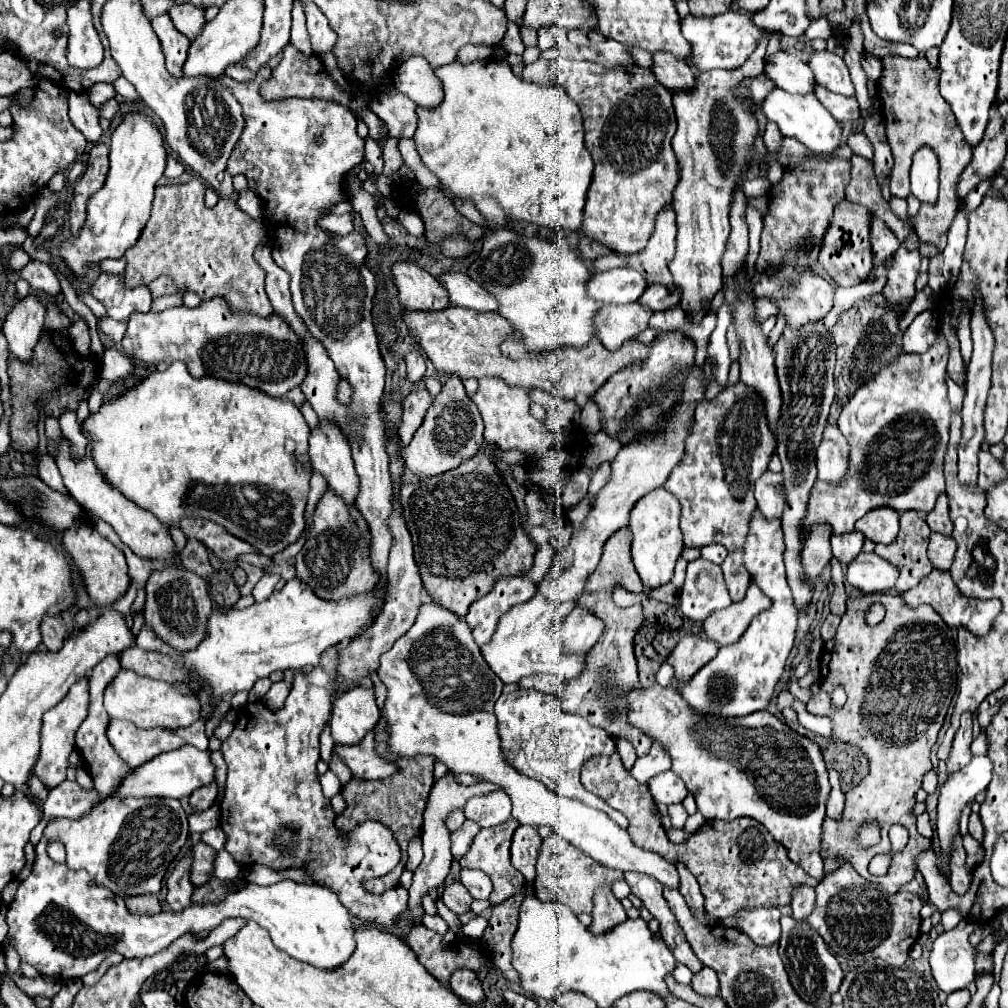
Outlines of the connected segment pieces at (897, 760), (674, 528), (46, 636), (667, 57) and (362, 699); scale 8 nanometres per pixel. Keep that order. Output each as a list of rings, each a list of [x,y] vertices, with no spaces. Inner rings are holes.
[[[877,593],[877,595],[863,595],[859,599],[847,601],[847,611],[837,627],[837,635],[831,639],[831,643],[829,641],[825,643],[825,649],[829,653],[829,661],[827,661],[827,667],[821,667],[821,691],[809,699],[807,711],[813,715],[825,715],[833,719],[833,739],[859,747],[859,751],[869,757],[869,775],[863,777],[863,781],[857,787],[853,787],[851,793],[845,793],[847,803],[845,803],[843,819],[831,821],[827,817],[827,821],[823,823],[824,873],[834,871],[845,861],[851,861],[857,873],[861,873],[861,877],[865,877],[871,883],[883,885],[889,893],[897,893],[905,883],[909,883],[915,877],[917,873],[915,859],[931,847],[931,839],[925,839],[917,833],[911,807],[915,805],[913,797],[917,789],[921,789],[923,775],[933,767],[929,759],[929,751],[937,739],[937,733],[943,725],[943,719],[947,715],[947,709],[957,689],[957,661],[955,661],[957,651],[955,651],[953,631],[947,623],[943,623],[943,617],[931,605],[921,605],[911,609],[901,595]],[[873,603],[881,603],[887,609],[885,619],[875,627],[871,627],[865,621],[865,611]],[[839,685],[847,691],[847,703],[841,709],[835,709],[831,707],[831,693]],[[871,821],[879,825],[881,841],[873,847],[861,849],[855,843],[855,835],[865,823],[871,823]],[[895,823],[905,825],[905,829],[909,831],[909,843],[899,853],[891,851],[891,843],[887,837],[889,827]],[[879,853],[893,855],[889,873],[883,877],[875,877],[867,871],[869,861]]]
[[[663,487],[641,497],[631,509],[631,519],[627,525],[627,531],[633,535],[631,561],[647,589],[665,585],[673,577],[675,563],[683,551],[683,535],[679,529],[679,519],[681,519],[681,505],[675,499],[675,495]]]
[[[45,615],[45,617],[41,619],[43,643],[45,643],[45,647],[47,647],[49,651],[55,651],[55,649],[59,649],[59,645],[63,645],[65,633],[67,633],[67,631],[61,627],[57,615]]]
[[[655,51],[653,53],[653,67],[651,71],[659,79],[661,85],[665,85],[669,91],[673,89],[685,89],[691,87],[695,81],[695,75],[685,59],[675,57],[669,51]]]
[[[353,687],[339,695],[331,711],[331,737],[341,745],[359,743],[379,721],[379,707],[373,689]]]

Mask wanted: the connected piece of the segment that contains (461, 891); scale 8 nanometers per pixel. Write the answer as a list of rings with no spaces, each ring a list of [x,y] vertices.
[[[455,881],[455,883],[447,885],[447,887],[443,889],[443,893],[441,893],[441,899],[443,899],[443,903],[445,903],[451,911],[455,911],[457,915],[467,913],[467,911],[469,911],[469,905],[471,905],[471,901],[473,901],[471,893],[467,891],[467,887],[465,887],[461,881]]]

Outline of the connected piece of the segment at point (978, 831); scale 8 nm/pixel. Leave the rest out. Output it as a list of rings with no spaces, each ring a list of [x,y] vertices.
[[[977,813],[969,815],[969,835],[977,841],[983,839],[983,825],[981,825],[981,819],[979,819]]]

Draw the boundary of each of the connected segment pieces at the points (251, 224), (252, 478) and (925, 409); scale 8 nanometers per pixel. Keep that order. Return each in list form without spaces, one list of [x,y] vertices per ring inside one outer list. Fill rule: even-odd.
[[[199,179],[169,183],[155,189],[151,217],[137,243],[127,249],[123,285],[149,285],[161,275],[173,279],[177,289],[197,293],[203,301],[221,297],[233,311],[271,317],[273,307],[265,293],[265,273],[255,263],[253,251],[265,237],[265,225],[241,211],[235,199],[219,199],[211,209],[205,205],[205,185]]]
[[[175,361],[169,365],[167,371],[159,373],[159,371],[151,371],[145,379],[141,379],[139,383],[135,383],[133,387],[125,389],[123,395],[113,397],[109,401],[103,401],[103,405],[99,407],[97,413],[91,413],[83,423],[81,423],[83,431],[89,433],[91,437],[91,455],[95,465],[105,473],[105,477],[109,479],[109,483],[119,489],[127,499],[131,499],[133,503],[137,503],[139,507],[151,511],[165,527],[177,525],[183,517],[205,517],[211,519],[215,523],[219,523],[221,527],[225,527],[231,535],[255,545],[255,549],[263,555],[275,555],[279,551],[283,551],[287,545],[295,543],[297,537],[301,535],[305,521],[303,521],[303,511],[305,511],[305,503],[307,503],[307,493],[309,493],[309,477],[313,473],[311,463],[309,463],[309,437],[311,437],[311,429],[303,417],[303,413],[299,411],[299,407],[287,399],[287,397],[267,397],[267,393],[259,393],[259,389],[241,385],[241,383],[229,383],[225,379],[215,379],[215,377],[203,377],[203,379],[195,379],[187,373],[187,367],[181,361]],[[245,485],[251,485],[259,491],[261,499],[257,503],[249,503],[245,499],[245,495],[241,493],[241,489]]]
[[[939,333],[937,341],[927,353],[905,353],[901,361],[895,361],[895,365],[889,365],[887,369],[883,369],[883,373],[875,375],[871,383],[863,385],[855,393],[855,397],[843,407],[837,425],[849,443],[849,467],[845,477],[835,485],[815,481],[809,495],[807,513],[799,531],[801,543],[807,541],[815,523],[827,523],[833,535],[843,535],[853,531],[855,521],[871,509],[891,507],[899,513],[907,509],[929,513],[935,507],[937,497],[945,493],[943,457],[949,441],[951,423],[951,407],[945,383],[948,356],[945,337]]]

